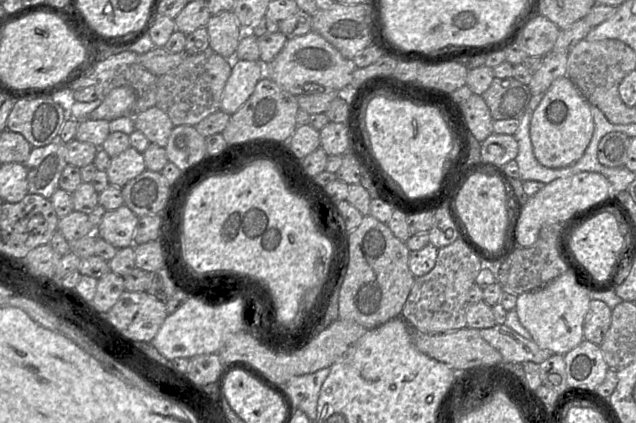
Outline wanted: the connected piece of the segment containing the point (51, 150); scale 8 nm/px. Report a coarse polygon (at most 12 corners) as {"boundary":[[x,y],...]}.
{"boundary":[[65,145],[33,147],[24,163],[28,193],[50,199],[59,188]]}

